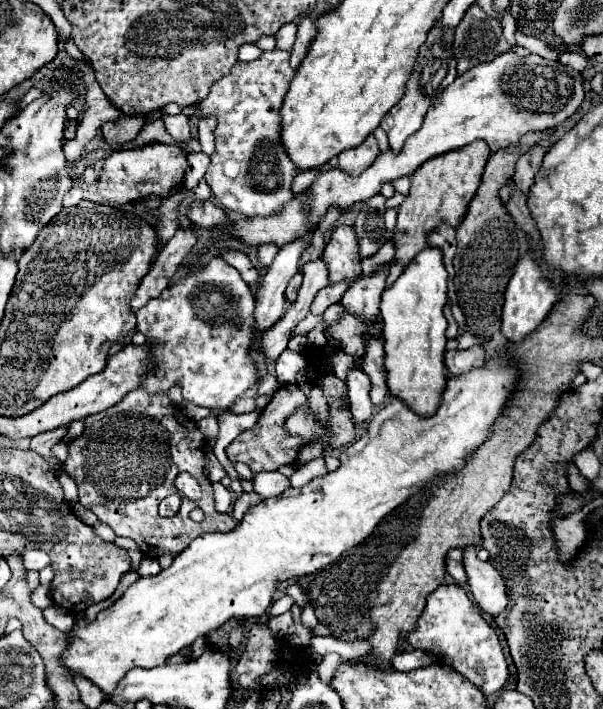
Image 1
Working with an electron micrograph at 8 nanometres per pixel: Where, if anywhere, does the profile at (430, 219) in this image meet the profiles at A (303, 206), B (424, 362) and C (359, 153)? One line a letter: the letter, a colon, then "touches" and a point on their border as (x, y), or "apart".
A: touches (452, 150)
B: touches (415, 255)
C: apart

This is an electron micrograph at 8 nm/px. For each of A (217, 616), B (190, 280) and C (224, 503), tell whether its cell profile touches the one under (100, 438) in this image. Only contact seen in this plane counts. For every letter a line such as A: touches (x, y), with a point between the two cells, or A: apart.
A: touches (205, 533)
B: touches (153, 393)
C: touches (214, 502)

